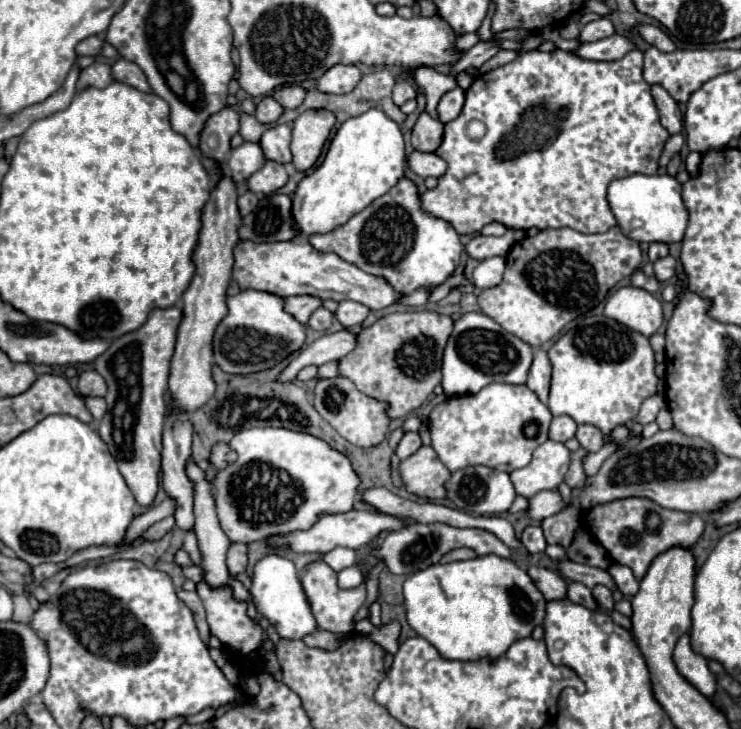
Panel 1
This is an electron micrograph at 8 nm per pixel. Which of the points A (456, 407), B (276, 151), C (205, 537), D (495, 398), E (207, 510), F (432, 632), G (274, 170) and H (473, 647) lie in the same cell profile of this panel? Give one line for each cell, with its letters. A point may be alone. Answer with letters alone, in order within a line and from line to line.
A D
B
C E
F H
G

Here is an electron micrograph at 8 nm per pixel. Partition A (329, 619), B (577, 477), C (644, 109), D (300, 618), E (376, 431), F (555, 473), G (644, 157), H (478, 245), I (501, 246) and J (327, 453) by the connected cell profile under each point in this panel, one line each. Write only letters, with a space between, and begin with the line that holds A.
A
B
C G
D
E
F
H I
J

